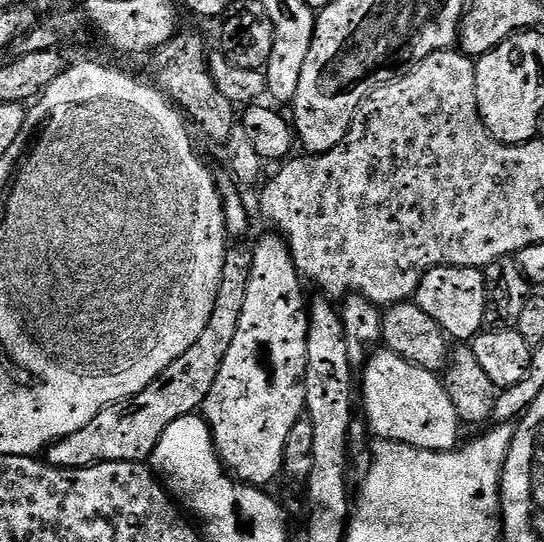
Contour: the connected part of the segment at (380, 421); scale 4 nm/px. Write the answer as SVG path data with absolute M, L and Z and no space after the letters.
M383 348L381 352L371 357L369 354L361 366L362 373L360 369L360 409L366 412L366 421L375 438L417 449L437 449L440 453L459 448L458 413L439 374L408 363L391 349Z

